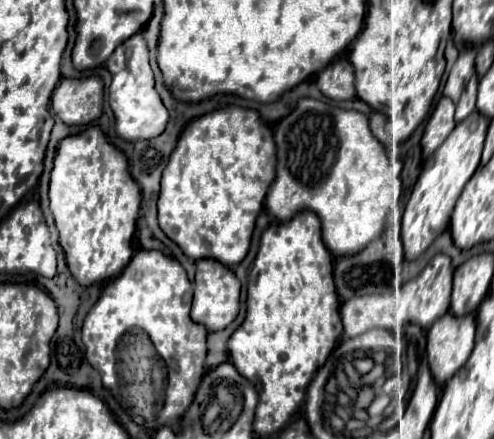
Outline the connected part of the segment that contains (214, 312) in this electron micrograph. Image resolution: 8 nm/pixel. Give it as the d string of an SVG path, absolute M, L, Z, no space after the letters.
M198 259L196 261L196 279L194 279L194 301L192 301L192 319L206 325L208 331L218 331L228 327L240 309L240 281L234 271L216 261L216 259Z

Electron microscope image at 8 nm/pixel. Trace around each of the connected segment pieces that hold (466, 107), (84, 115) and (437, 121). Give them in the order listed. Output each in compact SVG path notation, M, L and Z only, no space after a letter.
M474 73L474 77L468 81L464 93L460 95L460 101L456 103L456 121L462 121L466 115L470 115L476 109L476 85L478 85L478 77Z
M96 75L62 79L52 93L52 111L66 125L86 125L102 113L104 81Z
M442 97L438 101L436 109L432 111L432 115L426 123L424 135L422 135L424 157L432 155L442 145L442 141L446 139L446 135L450 135L454 125L456 125L456 121L454 121L454 103L452 103L452 99Z

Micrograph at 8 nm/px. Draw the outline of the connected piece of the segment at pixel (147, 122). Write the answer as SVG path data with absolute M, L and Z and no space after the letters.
M134 33L126 41L122 41L108 57L106 67L112 73L108 101L116 117L116 133L126 141L150 139L154 135L160 135L168 121L168 109L154 89L154 75L148 63L148 45L142 33Z

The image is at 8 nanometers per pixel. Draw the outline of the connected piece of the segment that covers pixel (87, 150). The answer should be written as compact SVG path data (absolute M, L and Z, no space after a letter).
M90 125L86 131L62 139L54 157L54 169L50 173L50 211L54 213L68 269L78 283L92 285L98 281L106 281L118 275L126 267L126 263L130 263L134 253L132 235L136 229L138 209L140 209L140 187L136 185L136 181L128 171L126 155L106 139L106 135L98 125Z

